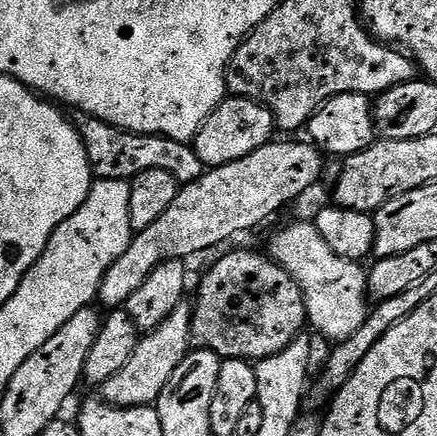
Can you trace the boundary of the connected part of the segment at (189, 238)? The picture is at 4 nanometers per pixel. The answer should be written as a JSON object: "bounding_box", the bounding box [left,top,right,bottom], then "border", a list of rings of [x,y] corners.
{"bounding_box":[99,138,325,310],"border":[[[300,138],[280,139],[284,140],[273,139],[266,146],[254,150],[254,154],[246,158],[238,158],[238,162],[209,168],[194,182],[183,185],[174,202],[170,202],[170,206],[163,212],[162,218],[158,218],[158,222],[153,222],[151,226],[146,226],[146,230],[135,233],[126,254],[122,254],[122,258],[118,258],[118,262],[114,262],[110,270],[106,270],[100,283],[99,303],[104,303],[105,309],[108,310],[123,309],[127,305],[130,294],[134,294],[134,290],[138,290],[138,286],[142,286],[142,282],[146,282],[149,274],[158,266],[162,266],[162,262],[187,261],[188,256],[208,252],[211,248],[226,243],[235,232],[248,232],[251,228],[258,227],[263,220],[268,220],[275,212],[282,211],[291,200],[296,200],[303,192],[310,191],[319,182],[320,175],[324,172],[325,157],[311,142],[305,142],[303,139],[296,140]]]}

